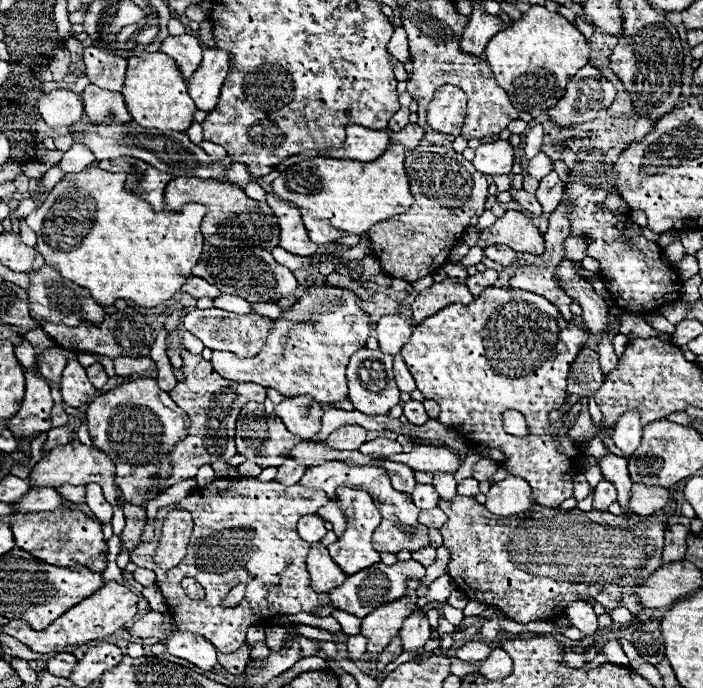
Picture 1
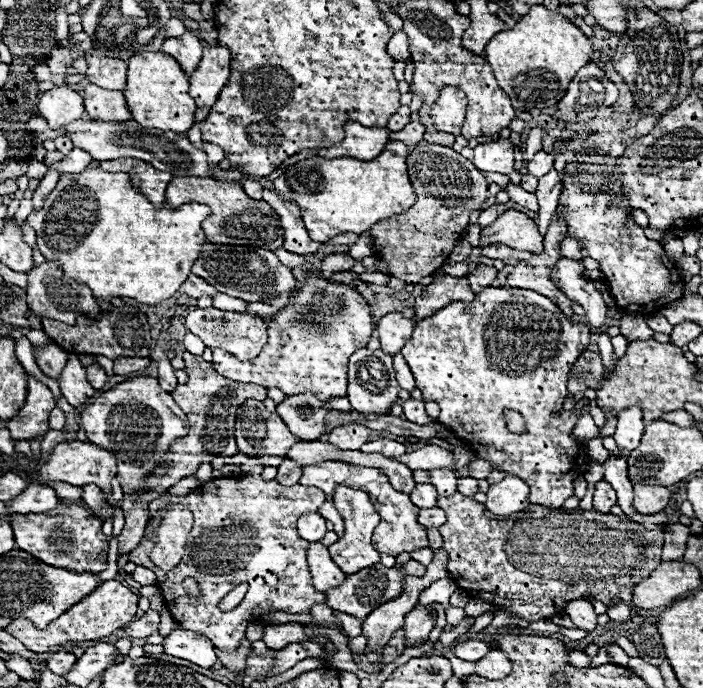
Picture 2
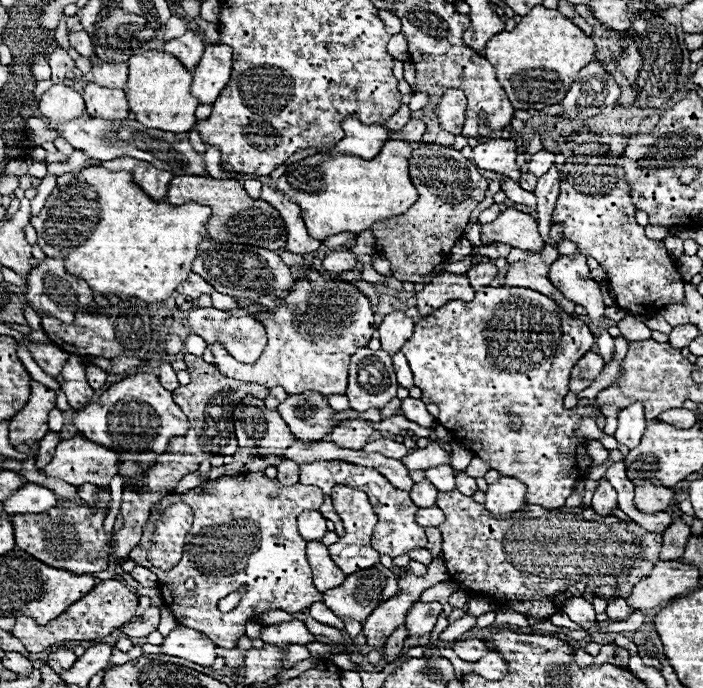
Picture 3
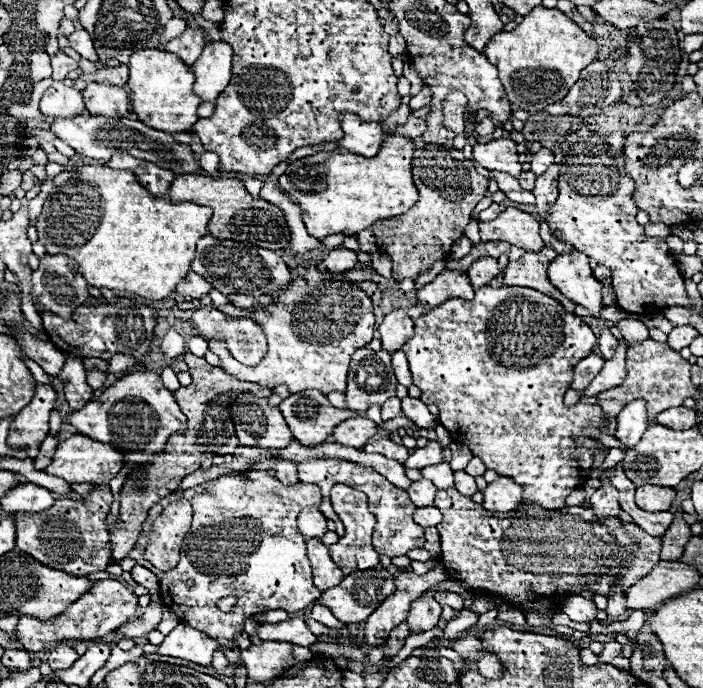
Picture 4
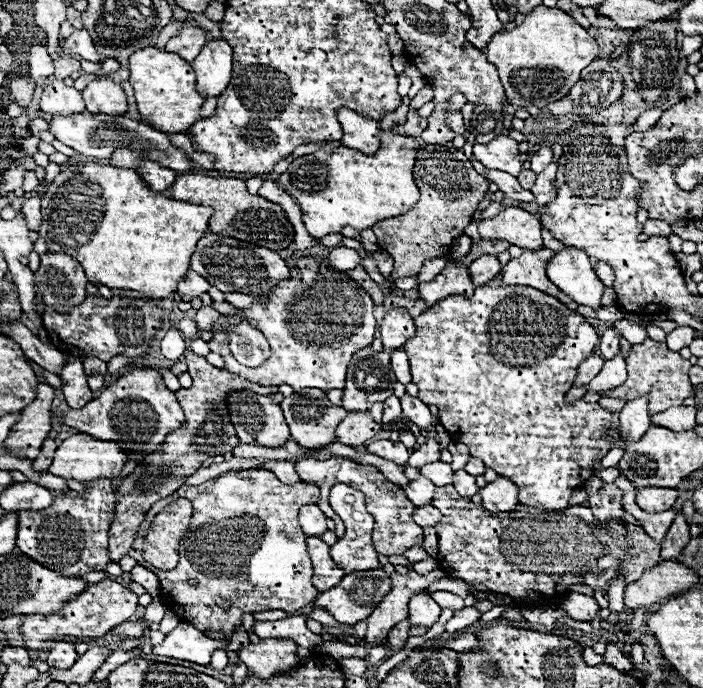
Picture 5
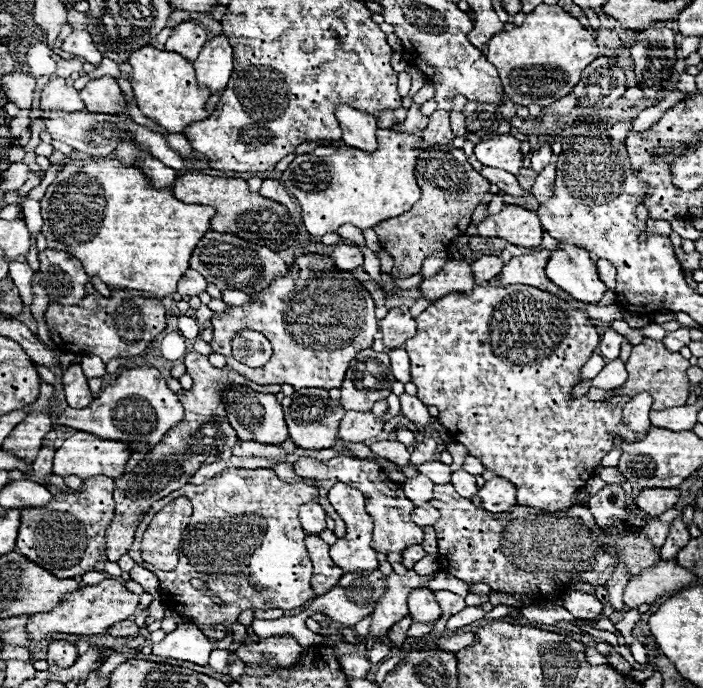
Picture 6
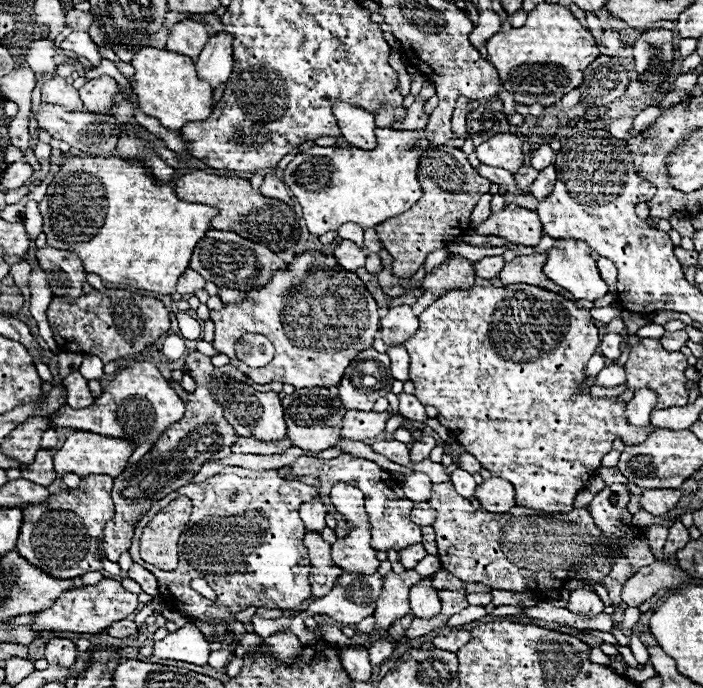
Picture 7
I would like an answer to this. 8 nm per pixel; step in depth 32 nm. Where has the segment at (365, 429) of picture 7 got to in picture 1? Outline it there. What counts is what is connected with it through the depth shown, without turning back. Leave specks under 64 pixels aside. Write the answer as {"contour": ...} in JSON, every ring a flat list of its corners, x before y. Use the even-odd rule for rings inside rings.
{"contour":[[356,424,338,428,326,438,326,446,334,450,358,450,364,442,366,442,366,430]]}

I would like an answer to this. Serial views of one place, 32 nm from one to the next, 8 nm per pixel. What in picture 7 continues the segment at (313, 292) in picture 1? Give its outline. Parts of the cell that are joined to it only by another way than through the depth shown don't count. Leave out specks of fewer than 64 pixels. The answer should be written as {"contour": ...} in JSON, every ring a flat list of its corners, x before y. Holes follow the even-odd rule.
{"contour":[[304,252,284,272,276,272,264,288,248,292,242,304,226,304,222,310,212,310,210,318,216,326,212,346,258,384,282,382,294,388,330,388,340,384,352,356,360,348,372,346,380,320,376,310,374,298,354,272,340,268,334,256],[240,332,266,334,276,348,274,360,264,368,248,368,244,362,238,362,232,344]]}

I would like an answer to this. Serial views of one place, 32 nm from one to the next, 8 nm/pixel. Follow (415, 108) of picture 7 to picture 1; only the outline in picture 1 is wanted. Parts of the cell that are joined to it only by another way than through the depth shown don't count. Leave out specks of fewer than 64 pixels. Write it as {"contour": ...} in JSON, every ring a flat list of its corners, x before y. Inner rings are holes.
{"contour":[[408,124,402,132,392,134,392,144,402,144,406,150,414,150,416,146,420,146,424,136,424,130,418,124]]}

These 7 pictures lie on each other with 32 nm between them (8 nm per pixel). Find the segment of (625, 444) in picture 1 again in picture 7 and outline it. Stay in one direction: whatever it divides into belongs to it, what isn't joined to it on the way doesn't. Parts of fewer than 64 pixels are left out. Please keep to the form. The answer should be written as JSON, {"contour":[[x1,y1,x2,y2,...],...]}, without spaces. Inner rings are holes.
{"contour":[[640,390,626,404,626,420,636,428,644,428,650,424,650,412,654,410,656,394,650,390]]}

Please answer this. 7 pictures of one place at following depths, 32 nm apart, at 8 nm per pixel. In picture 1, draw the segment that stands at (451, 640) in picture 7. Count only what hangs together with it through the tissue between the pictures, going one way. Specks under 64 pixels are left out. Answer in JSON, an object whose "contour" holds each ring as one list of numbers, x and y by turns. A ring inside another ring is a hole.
{"contour":[[468,642,460,648,456,648,456,658,460,660,486,660,490,656,492,648,488,648,484,642]]}

